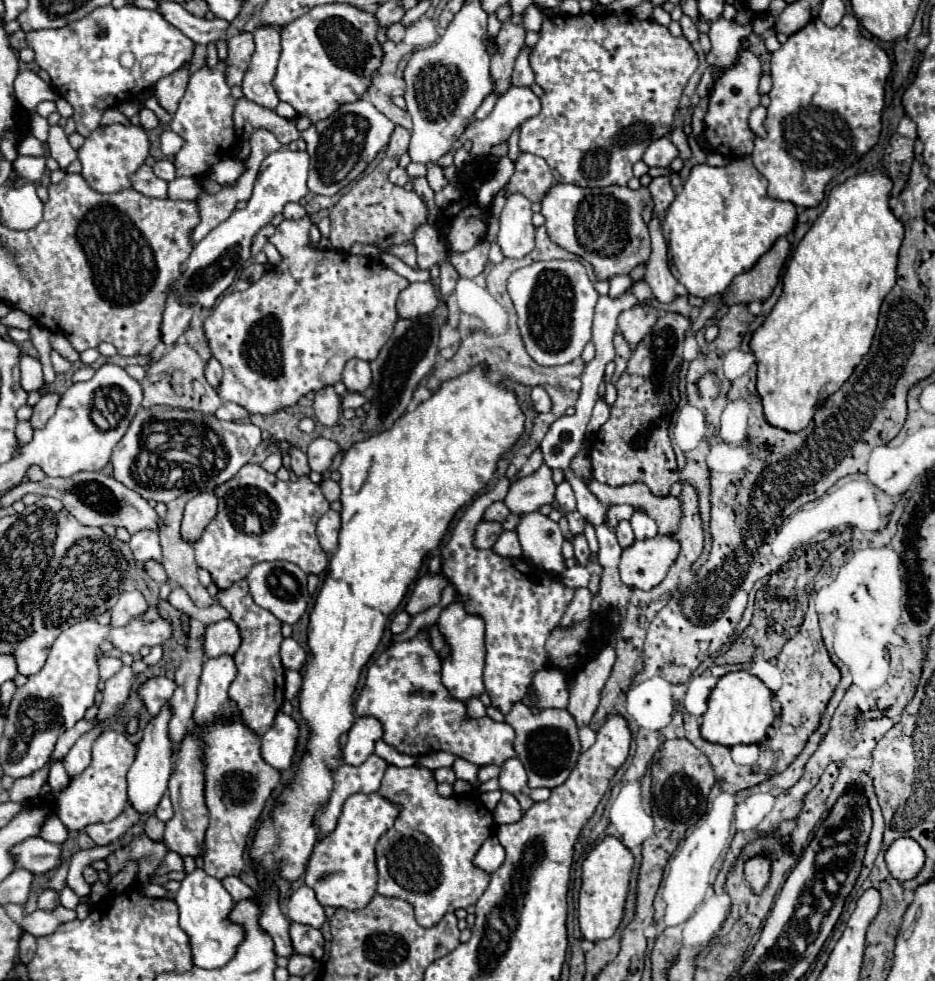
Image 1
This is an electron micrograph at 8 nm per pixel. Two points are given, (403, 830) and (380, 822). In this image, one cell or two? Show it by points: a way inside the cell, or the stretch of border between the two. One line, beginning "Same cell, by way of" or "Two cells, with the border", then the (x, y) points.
Two cells, with the border (376, 863), (376, 846), (380, 838), (387, 831), (390, 831), (391, 827), (394, 827), (396, 818), (402, 811), (402, 805), (388, 800), (379, 791)

